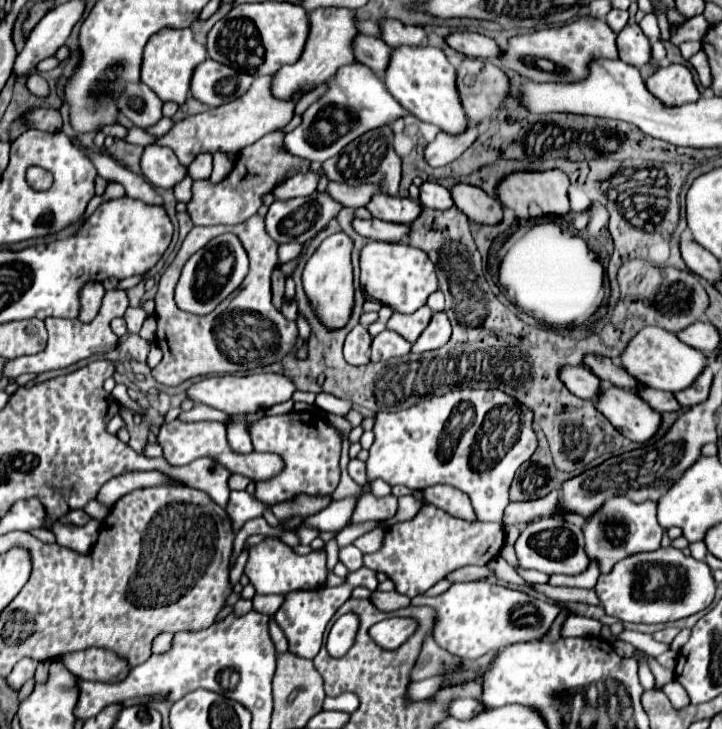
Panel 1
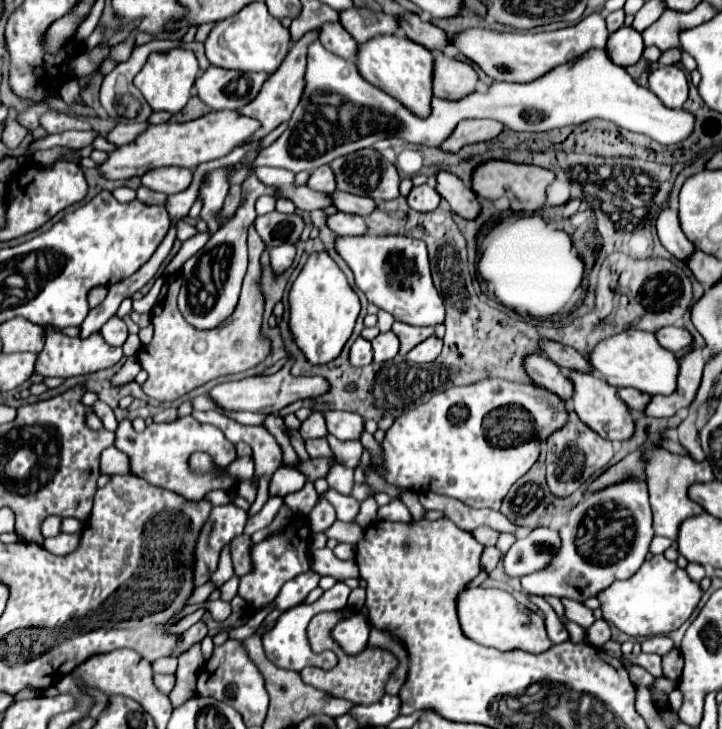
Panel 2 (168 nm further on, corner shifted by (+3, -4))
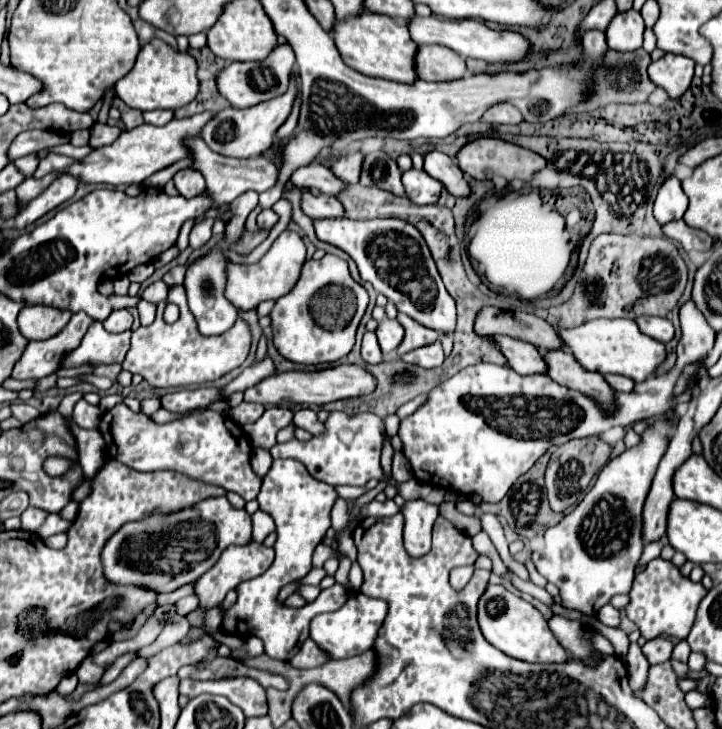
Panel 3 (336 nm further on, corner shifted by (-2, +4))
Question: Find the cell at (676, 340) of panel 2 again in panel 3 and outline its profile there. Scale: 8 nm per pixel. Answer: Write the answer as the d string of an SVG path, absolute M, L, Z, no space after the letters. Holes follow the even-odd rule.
M647 316L647 318L637 318L635 322L639 324L639 328L641 328L643 334L651 334L651 338L655 338L659 342L665 342L667 344L675 336L675 326L667 318Z

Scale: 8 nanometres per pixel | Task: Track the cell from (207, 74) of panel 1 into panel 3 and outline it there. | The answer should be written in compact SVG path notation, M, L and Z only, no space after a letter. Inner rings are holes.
M281 44L263 62L231 62L227 68L223 68L217 74L217 90L235 108L255 106L263 100L271 100L275 96L281 96L287 90L293 64L295 64L295 52L291 50L291 46Z

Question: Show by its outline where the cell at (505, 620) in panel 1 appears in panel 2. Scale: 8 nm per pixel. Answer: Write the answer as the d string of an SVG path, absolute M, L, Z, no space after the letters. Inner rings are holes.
M466 588L462 598L458 598L458 618L464 634L488 648L496 648L500 652L510 650L524 650L532 654L546 652L552 648L552 642L546 634L544 618L520 602L516 602L508 592L498 588Z

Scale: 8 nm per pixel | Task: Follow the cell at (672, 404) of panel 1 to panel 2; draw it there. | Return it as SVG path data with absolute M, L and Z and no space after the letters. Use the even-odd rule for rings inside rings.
M618 388L618 396L634 412L644 412L646 402L650 402L650 396L648 394L642 394L640 390L634 390L634 388Z

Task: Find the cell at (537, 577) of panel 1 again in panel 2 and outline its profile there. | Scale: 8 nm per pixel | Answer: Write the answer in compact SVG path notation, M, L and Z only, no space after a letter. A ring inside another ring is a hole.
M626 478L592 492L568 512L568 522L558 528L558 534L562 544L550 564L522 578L522 590L526 594L548 594L586 602L606 590L614 580L630 578L646 560L650 540L654 538L646 482Z

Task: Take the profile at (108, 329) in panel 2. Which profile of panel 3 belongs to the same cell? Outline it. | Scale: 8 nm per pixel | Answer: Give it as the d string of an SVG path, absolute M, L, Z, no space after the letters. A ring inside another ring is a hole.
M113 310L105 320L103 320L103 326L107 332L125 332L125 330L131 330L131 324L133 324L133 316L129 314L129 310Z

